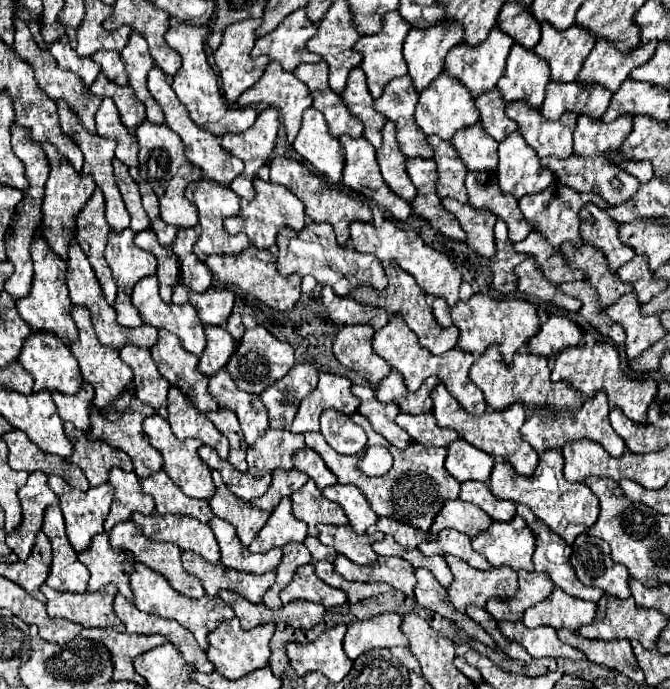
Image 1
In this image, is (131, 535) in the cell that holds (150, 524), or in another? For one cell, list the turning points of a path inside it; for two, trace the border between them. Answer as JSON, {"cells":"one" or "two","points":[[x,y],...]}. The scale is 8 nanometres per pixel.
{"cells":"two","points":[[132,520],[140,526],[144,537],[152,539],[152,541],[173,543],[182,551]]}

